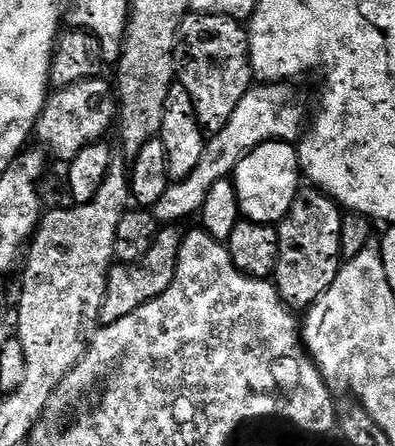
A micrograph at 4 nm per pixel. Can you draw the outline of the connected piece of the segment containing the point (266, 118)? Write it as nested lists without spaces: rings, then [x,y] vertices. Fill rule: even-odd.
[[[265,83],[247,90],[247,94],[233,107],[233,115],[229,115],[229,123],[221,127],[221,131],[210,134],[206,138],[201,155],[201,163],[189,171],[185,179],[168,185],[163,197],[155,204],[153,210],[154,219],[159,223],[179,223],[186,217],[191,217],[202,210],[205,199],[209,197],[209,191],[213,189],[213,183],[221,183],[228,180],[229,175],[234,174],[235,168],[257,147],[261,147],[270,141],[300,140],[304,132],[303,120],[307,117],[307,109],[303,101],[290,89],[287,83]]]

